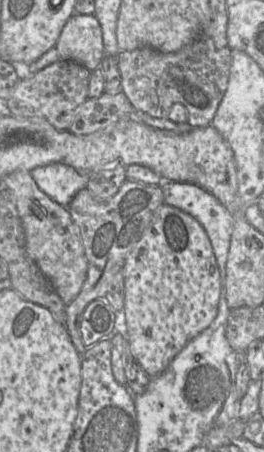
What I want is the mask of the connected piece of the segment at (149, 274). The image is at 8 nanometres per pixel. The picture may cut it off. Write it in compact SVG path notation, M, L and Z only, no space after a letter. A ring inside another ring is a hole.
M167 204L160 206L141 239L127 255L124 267L126 337L130 349L151 378L160 375L186 344L215 319L220 299L220 271L211 242L191 215Z

